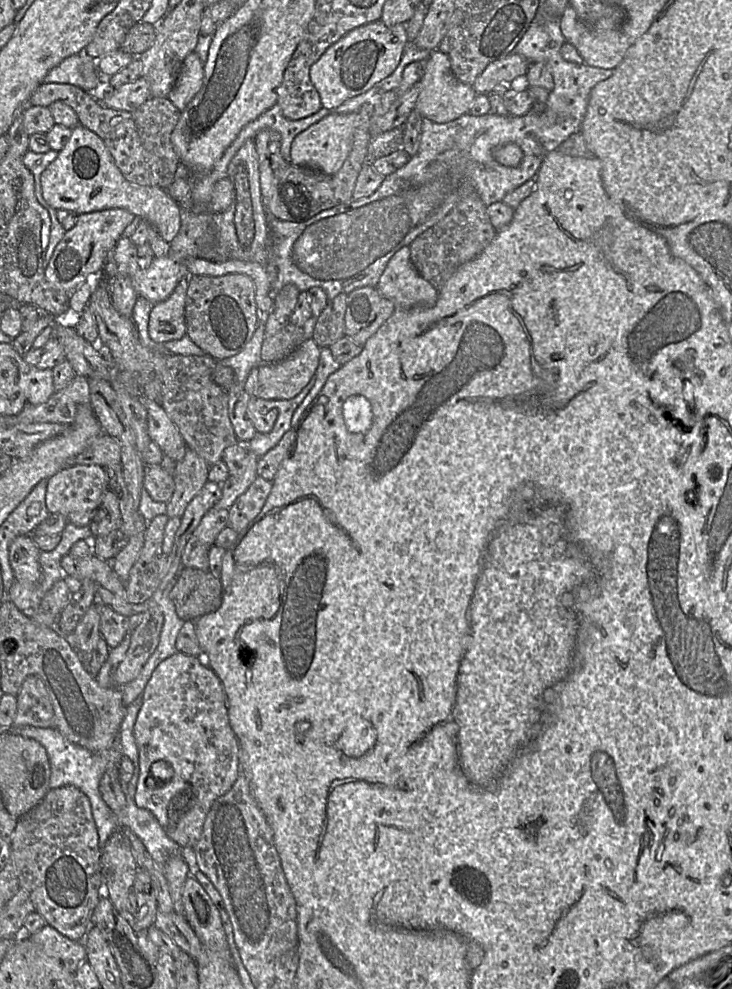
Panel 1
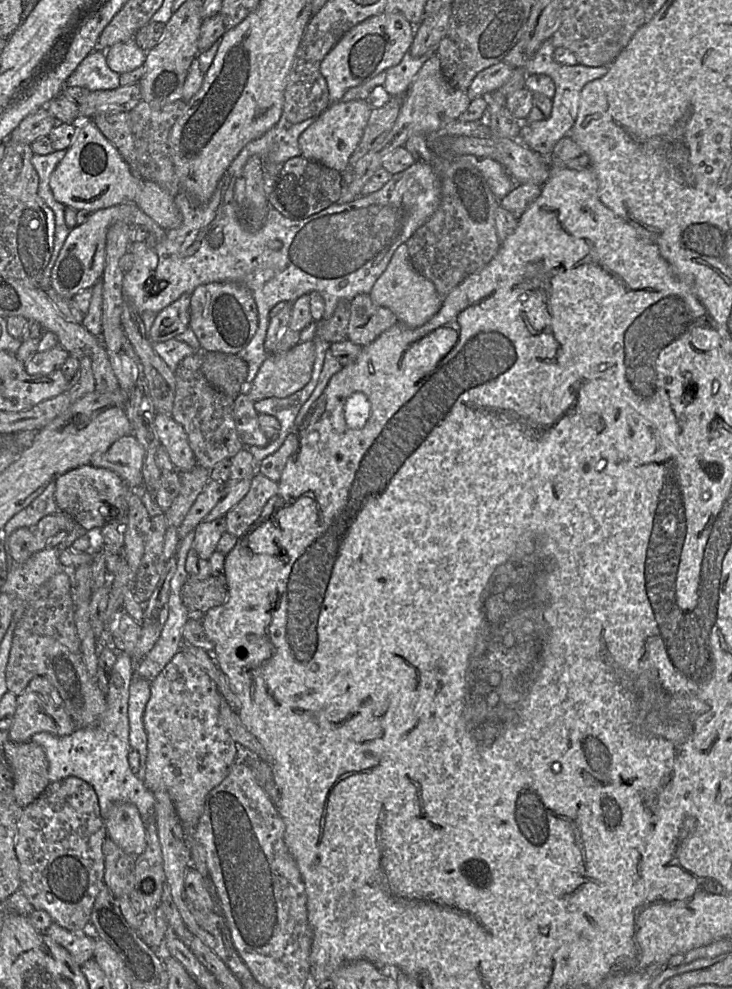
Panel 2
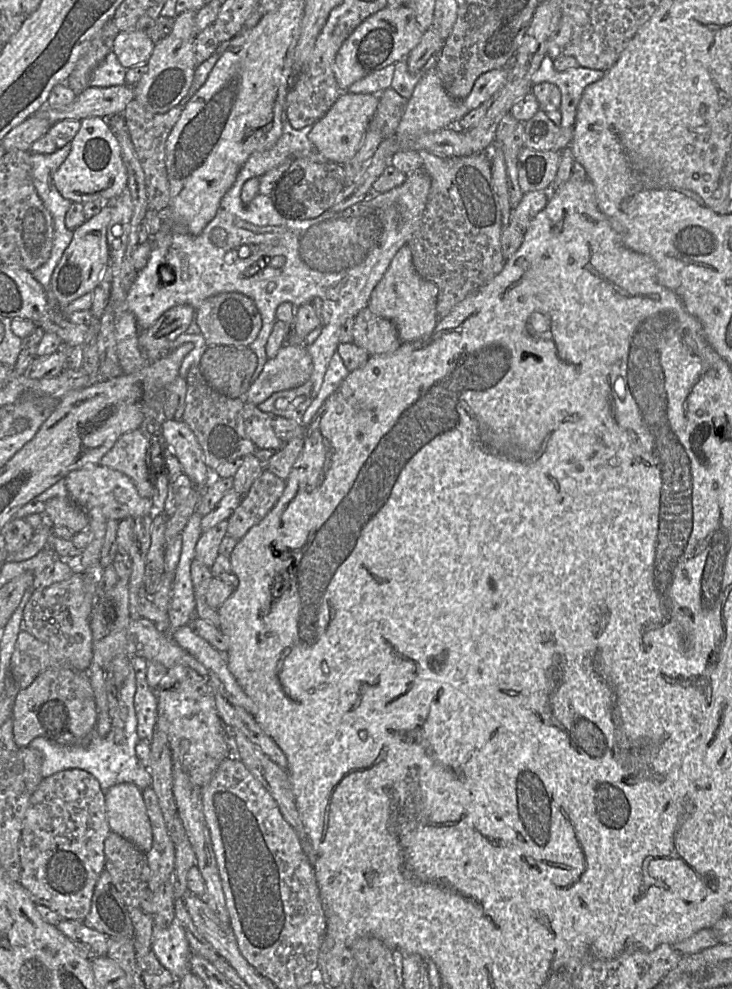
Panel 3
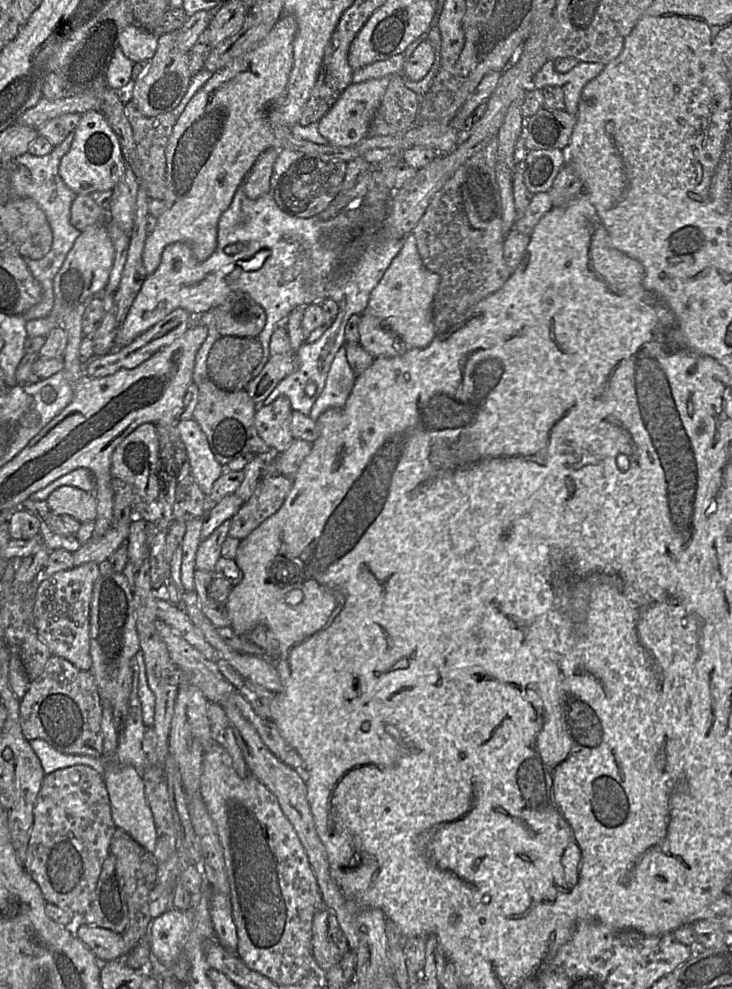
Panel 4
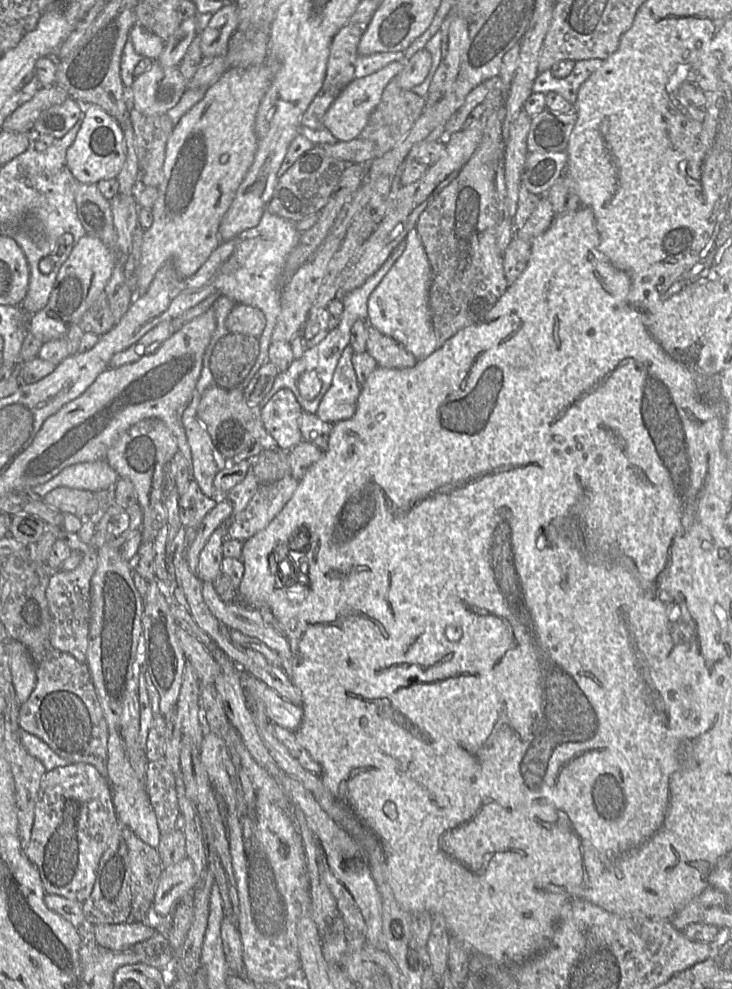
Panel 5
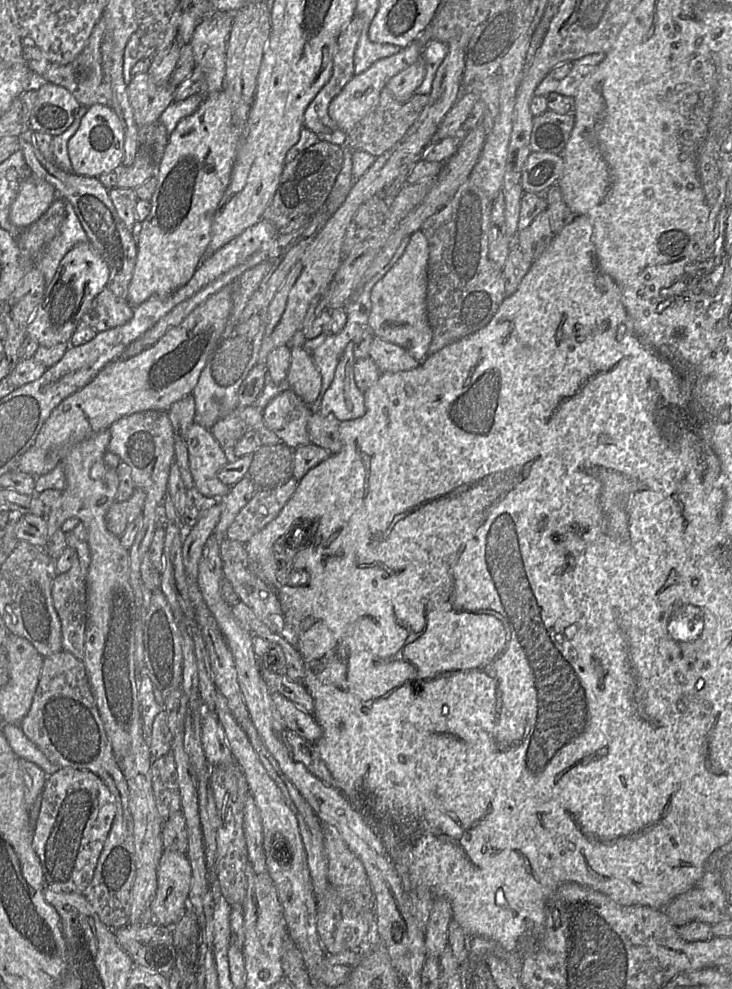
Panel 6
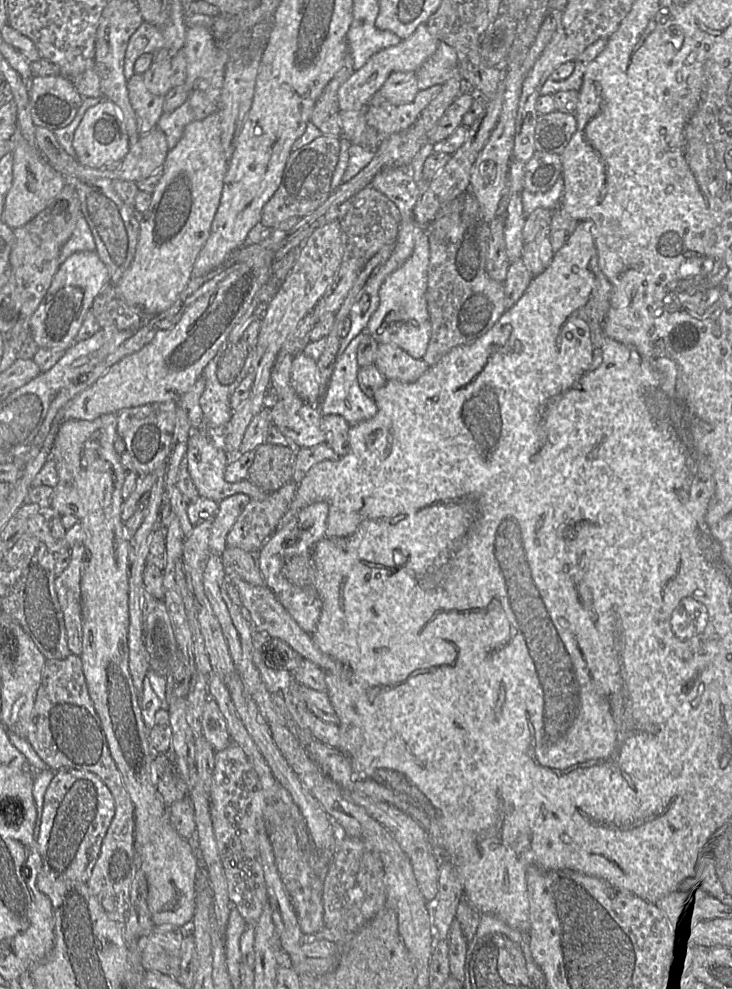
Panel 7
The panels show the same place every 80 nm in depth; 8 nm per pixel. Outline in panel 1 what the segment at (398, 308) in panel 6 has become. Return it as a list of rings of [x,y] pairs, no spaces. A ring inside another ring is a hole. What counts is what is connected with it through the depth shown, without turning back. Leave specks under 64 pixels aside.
[[[403,246],[389,259],[376,288],[382,296],[391,300],[396,308],[431,307],[438,299],[437,289],[414,267],[410,258],[409,246]]]

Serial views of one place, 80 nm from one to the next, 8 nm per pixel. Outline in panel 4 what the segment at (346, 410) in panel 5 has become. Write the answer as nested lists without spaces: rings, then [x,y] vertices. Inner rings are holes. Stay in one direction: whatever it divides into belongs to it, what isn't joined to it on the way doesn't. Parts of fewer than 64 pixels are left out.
[[[342,347],[331,364],[322,393],[315,400],[308,415],[316,421],[328,409],[344,407],[355,384],[356,375],[351,369],[346,350]]]

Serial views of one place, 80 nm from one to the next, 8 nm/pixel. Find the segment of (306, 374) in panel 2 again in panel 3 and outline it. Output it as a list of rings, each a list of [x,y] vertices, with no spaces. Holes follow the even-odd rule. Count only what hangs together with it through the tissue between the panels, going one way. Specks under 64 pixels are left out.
[[[286,344],[274,357],[268,358],[257,379],[250,384],[244,399],[253,405],[259,405],[276,392],[303,385],[308,381],[312,369],[312,359],[304,344]]]

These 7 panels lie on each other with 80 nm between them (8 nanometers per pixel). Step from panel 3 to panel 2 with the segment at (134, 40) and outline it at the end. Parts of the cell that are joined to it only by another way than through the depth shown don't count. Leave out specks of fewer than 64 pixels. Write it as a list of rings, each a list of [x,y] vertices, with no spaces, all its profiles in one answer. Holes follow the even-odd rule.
[[[133,39],[119,42],[105,51],[107,64],[111,70],[122,74],[144,64],[146,52]]]

